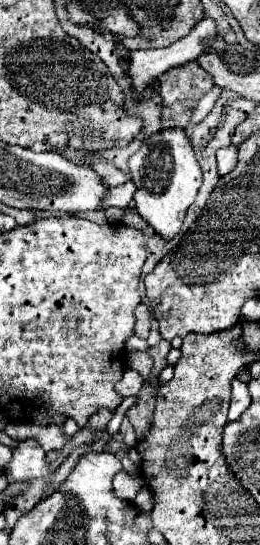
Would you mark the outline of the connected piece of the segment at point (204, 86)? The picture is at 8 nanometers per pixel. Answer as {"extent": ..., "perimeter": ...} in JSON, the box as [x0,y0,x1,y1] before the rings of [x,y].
{"extent":[159,61,211,129],"perimeter":[[[191,61],[183,67],[173,67],[173,73],[163,73],[159,81],[159,93],[163,97],[163,129],[187,129],[193,109],[211,89],[211,75]]]}

